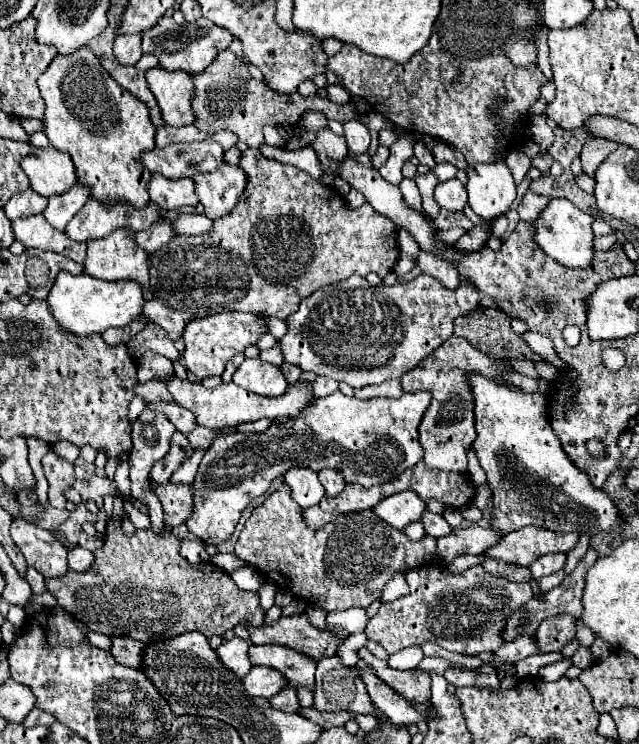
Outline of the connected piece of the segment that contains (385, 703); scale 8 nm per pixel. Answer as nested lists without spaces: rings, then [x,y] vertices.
[[[365,673],[361,675],[361,679],[365,681],[369,695],[373,699],[373,703],[377,703],[377,707],[381,707],[381,711],[393,721],[393,723],[419,723],[419,721],[429,721],[429,713],[431,707],[427,707],[427,713],[417,711],[405,697],[401,697],[397,691],[393,691],[387,683],[383,683],[381,679],[377,679],[377,675],[373,673]]]

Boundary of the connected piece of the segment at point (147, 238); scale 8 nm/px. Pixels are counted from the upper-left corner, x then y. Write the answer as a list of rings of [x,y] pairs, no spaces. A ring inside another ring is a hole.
[[[161,219],[157,221],[153,227],[145,229],[145,231],[139,231],[135,235],[135,241],[139,243],[139,247],[155,253],[159,247],[163,247],[165,243],[169,243],[173,237],[175,237],[175,229],[173,229],[173,221],[169,219]]]

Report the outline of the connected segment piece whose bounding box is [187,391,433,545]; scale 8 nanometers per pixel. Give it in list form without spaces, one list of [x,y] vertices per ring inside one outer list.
[[[335,391],[329,397],[317,399],[297,419],[273,423],[263,433],[217,435],[193,481],[195,505],[187,519],[189,531],[205,545],[229,541],[241,511],[255,497],[263,495],[269,483],[291,465],[303,465],[313,471],[333,467],[345,475],[347,483],[365,487],[381,485],[401,475],[423,459],[417,429],[431,399],[429,391],[405,393],[399,399],[377,397],[367,401]]]

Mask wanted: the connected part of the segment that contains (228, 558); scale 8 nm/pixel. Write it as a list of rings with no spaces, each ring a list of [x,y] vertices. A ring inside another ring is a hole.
[[[217,553],[217,555],[211,559],[211,563],[221,565],[227,573],[233,573],[233,571],[243,569],[243,567],[251,567],[249,563],[241,561],[241,559],[239,559],[239,557],[235,557],[235,555],[229,555],[229,553]]]

